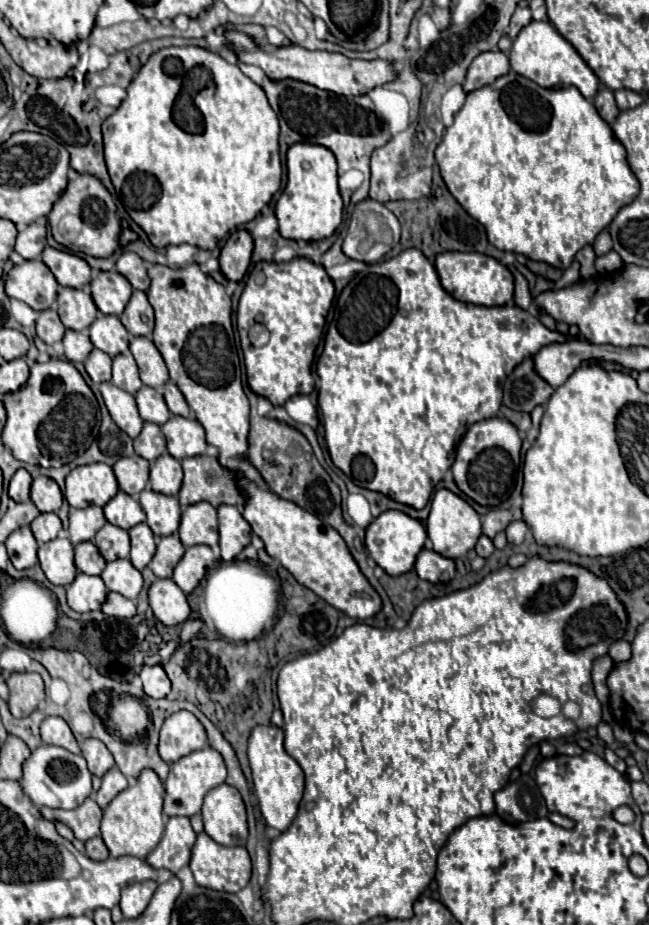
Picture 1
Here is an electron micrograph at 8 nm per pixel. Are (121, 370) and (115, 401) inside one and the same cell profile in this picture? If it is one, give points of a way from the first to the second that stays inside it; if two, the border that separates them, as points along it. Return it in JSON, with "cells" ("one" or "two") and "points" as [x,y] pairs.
{"cells":"two","points":[[111,381],[116,386],[118,386],[118,388],[121,388],[122,390],[125,390],[126,392],[135,395]]}

